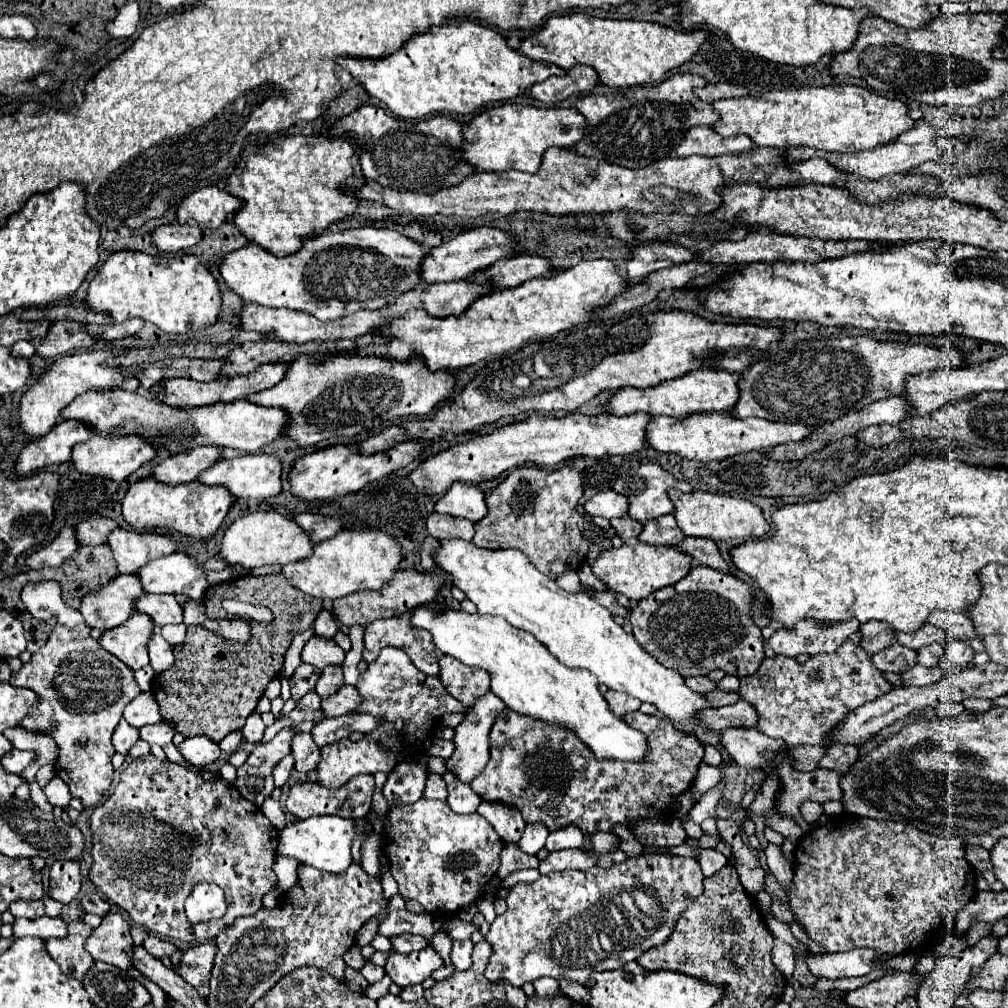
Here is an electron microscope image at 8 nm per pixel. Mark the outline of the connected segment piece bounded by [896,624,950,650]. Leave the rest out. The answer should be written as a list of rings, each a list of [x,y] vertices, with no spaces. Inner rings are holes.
[[[924,624],[916,632],[896,632],[896,638],[900,644],[904,644],[912,650],[918,650],[918,648],[924,648],[924,646],[934,644],[934,642],[948,644],[950,636],[948,636],[948,632],[942,632],[942,628],[938,628],[934,624]]]

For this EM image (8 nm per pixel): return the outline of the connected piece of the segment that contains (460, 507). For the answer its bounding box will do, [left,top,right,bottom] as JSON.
[434,482,486,522]

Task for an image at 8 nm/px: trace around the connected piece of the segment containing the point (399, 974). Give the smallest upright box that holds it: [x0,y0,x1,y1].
[384,946,444,988]

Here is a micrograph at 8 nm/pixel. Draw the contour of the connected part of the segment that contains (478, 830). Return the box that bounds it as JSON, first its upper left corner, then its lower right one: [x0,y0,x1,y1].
[384,798,504,916]

